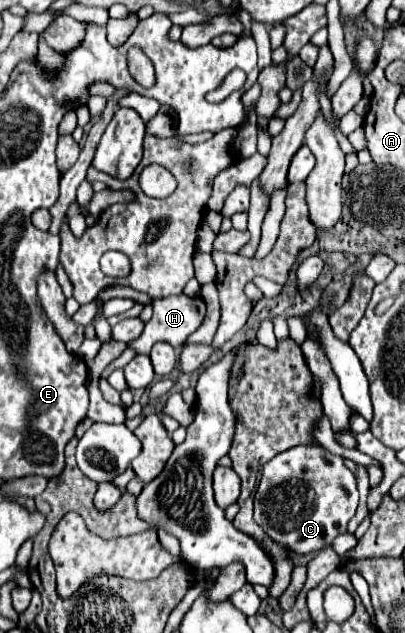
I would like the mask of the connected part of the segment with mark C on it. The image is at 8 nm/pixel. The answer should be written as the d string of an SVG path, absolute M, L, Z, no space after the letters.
M300 444L286 452L280 452L262 466L262 478L254 494L254 520L264 528L266 536L288 548L290 554L306 556L328 546L338 534L346 532L348 520L354 516L358 506L356 478L344 464L344 458L330 454L322 446Z

